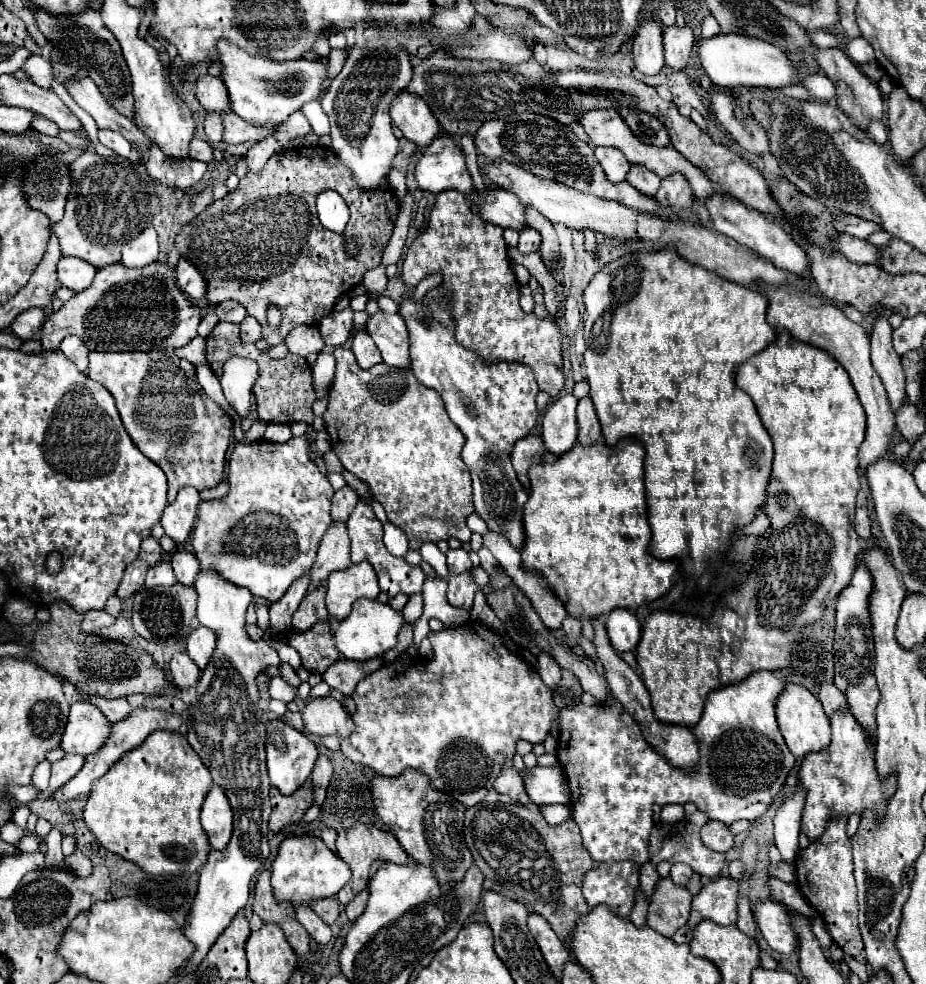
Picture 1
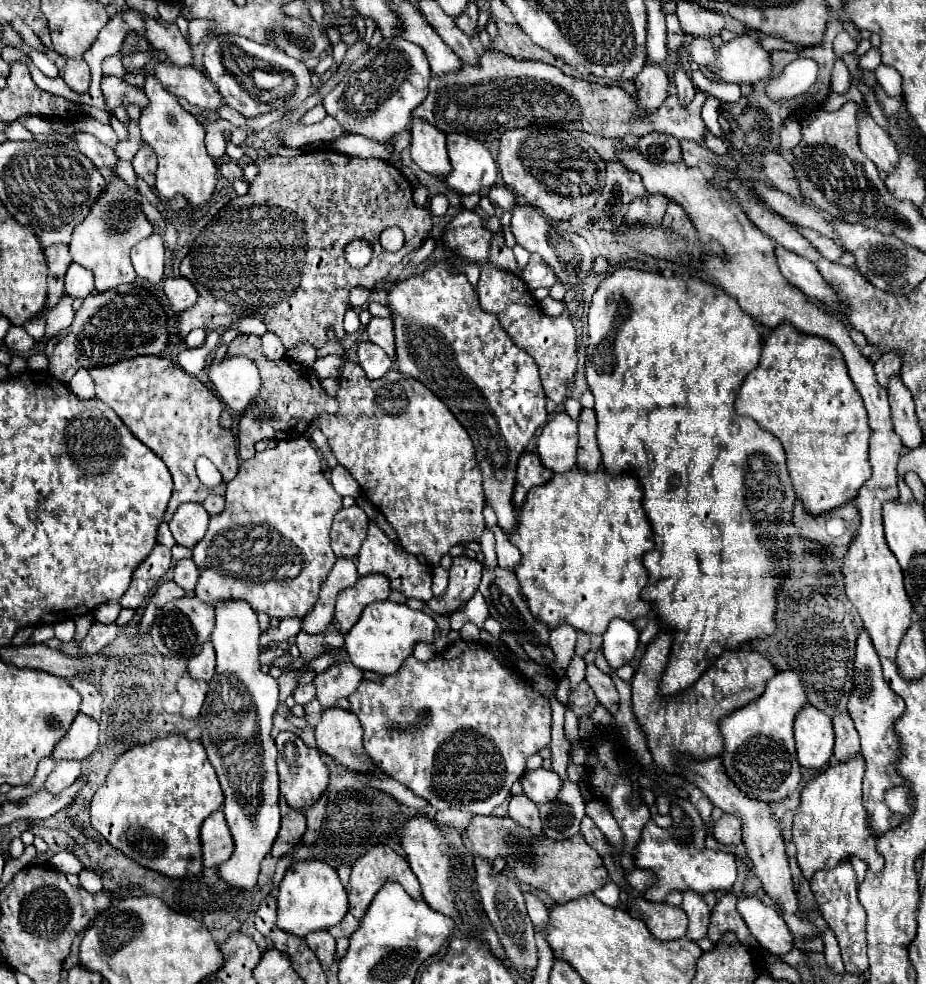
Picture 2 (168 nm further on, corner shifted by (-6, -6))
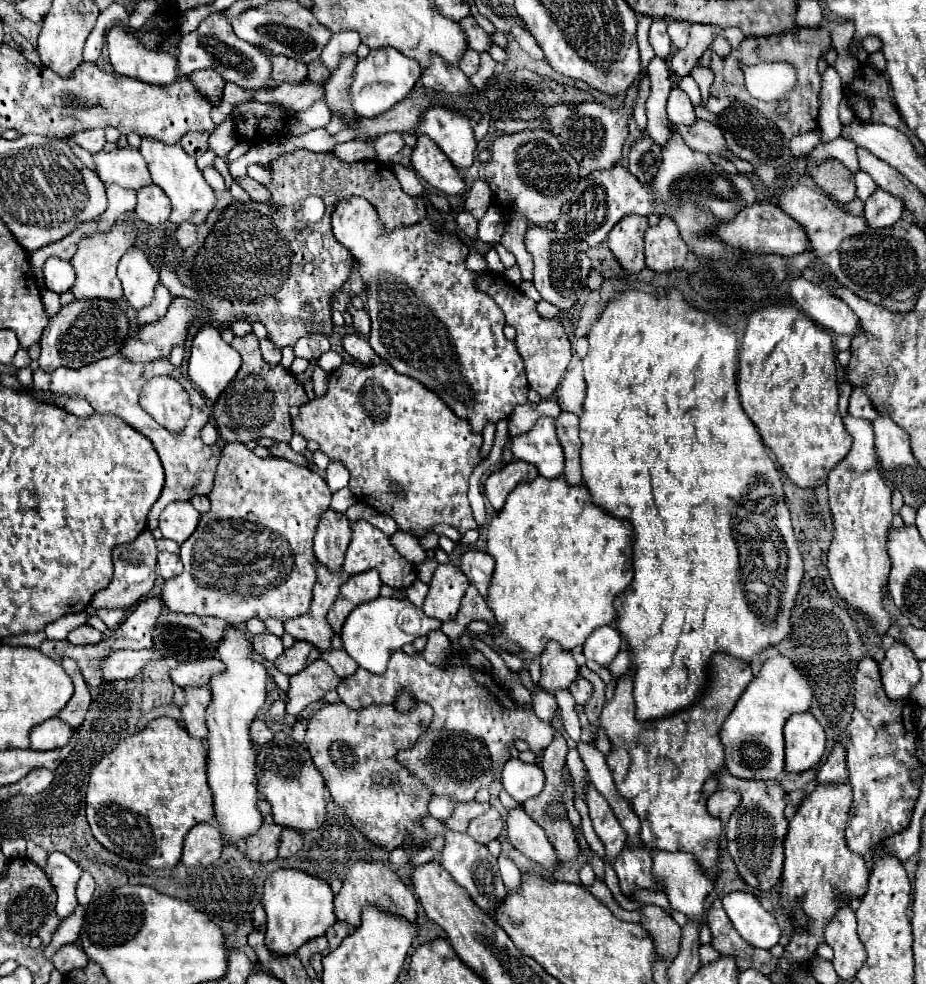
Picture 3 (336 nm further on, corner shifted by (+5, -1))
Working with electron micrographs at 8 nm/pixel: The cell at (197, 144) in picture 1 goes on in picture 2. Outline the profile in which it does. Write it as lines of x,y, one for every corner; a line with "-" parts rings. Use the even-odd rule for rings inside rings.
220,161
218,163
218,173
224,177
224,179
228,179
228,181
232,181
232,179
244,179
242,177
242,167
236,163
236,161

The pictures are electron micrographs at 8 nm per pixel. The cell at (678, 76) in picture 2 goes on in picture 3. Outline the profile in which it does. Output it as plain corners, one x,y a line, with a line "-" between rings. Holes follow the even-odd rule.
677,86
671,90
669,94
669,102
667,102
667,114
669,114
669,120
673,124
685,124
685,126
691,126
695,124
695,114
693,114
693,106
687,98
685,92
681,92

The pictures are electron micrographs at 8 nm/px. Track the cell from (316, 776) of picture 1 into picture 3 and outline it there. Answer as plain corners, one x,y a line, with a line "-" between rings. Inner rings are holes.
283,830
281,834
281,842
279,842
279,858
289,858
293,854
297,854
303,846
303,836
301,834
293,834
293,830

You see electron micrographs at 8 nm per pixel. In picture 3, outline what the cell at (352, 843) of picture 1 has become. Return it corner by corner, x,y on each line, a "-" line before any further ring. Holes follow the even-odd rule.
357,862
349,870
341,892
335,898
335,916
337,916
337,920
349,922
357,928
361,924
363,906
375,906
377,910
399,914
409,922
415,922
415,918
417,918
417,900
415,900
413,892
399,880
399,876
393,872
393,868
385,862

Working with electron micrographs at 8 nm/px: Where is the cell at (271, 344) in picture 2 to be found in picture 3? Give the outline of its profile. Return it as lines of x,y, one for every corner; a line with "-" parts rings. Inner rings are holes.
261,340
261,352
263,352
263,360
271,366
281,362
281,348
277,348
271,340

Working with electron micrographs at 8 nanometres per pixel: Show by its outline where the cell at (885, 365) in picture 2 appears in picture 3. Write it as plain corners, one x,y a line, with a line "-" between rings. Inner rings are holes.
853,386
851,398
849,398
849,414
855,418
865,418
869,422
873,422
879,414
873,410
873,404
869,402
865,388
863,386

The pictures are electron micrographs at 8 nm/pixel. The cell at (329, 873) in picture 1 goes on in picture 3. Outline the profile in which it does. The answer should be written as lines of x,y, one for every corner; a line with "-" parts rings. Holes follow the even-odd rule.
275,870
265,880
263,908
267,914
265,944
275,956
295,954
307,940
323,936
327,928
337,922
333,914
333,892
329,884
299,870

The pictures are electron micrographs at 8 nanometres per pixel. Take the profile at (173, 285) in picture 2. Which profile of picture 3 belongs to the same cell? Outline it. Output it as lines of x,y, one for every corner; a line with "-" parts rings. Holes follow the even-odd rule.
159,284
157,290
155,290
155,298
153,298
151,306
147,306
145,310
139,310
139,312
137,312
137,322
139,322
141,326
143,326
143,324
157,322
159,318
165,316
165,312
167,312
171,300
173,300
173,296
169,294
169,290
167,290
163,284

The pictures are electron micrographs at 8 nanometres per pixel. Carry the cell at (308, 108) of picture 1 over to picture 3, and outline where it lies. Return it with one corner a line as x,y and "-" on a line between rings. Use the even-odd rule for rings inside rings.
391,132
391,134
383,134
373,142
373,148
377,150
377,156
381,162
389,162
395,152
401,152
401,148
405,146
403,136
399,132

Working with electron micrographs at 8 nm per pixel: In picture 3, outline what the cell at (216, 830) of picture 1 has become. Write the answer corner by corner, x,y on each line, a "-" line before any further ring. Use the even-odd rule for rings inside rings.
197,824
189,830
183,844
181,864
185,866
211,866
217,862
223,848
223,838
211,824

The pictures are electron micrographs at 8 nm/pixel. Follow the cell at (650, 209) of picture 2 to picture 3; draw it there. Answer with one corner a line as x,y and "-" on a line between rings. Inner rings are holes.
629,216
623,218
607,238
607,246
621,264
623,272
639,274
645,268
643,234
647,230
647,218

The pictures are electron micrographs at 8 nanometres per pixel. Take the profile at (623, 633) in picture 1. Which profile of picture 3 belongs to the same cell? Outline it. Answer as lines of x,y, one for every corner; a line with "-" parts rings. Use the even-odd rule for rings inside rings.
601,626
583,644
585,658
597,662
599,666
609,666
609,662
619,654
619,650
621,634
613,626

